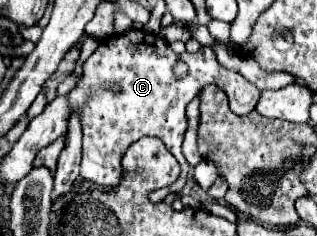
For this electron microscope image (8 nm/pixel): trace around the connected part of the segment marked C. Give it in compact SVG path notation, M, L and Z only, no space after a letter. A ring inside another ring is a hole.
M132 32L134 40L124 36L110 36L100 42L98 50L86 60L84 76L78 86L70 92L70 102L80 110L82 124L82 168L80 180L88 180L92 184L104 188L116 188L122 178L122 156L128 146L142 136L154 136L164 142L168 150L172 150L174 158L180 162L180 186L160 188L149 194L151 202L160 202L168 194L178 192L186 184L188 162L182 156L182 140L186 132L186 104L200 92L200 88L208 84L216 84L228 94L230 110L238 116L252 112L260 90L248 82L242 74L224 68L212 48L202 48L196 54L184 52L176 56L166 40L158 34ZM176 60L184 60L188 64L188 76L184 80L176 80L172 74L172 66ZM110 86L120 86L120 94L114 94Z

